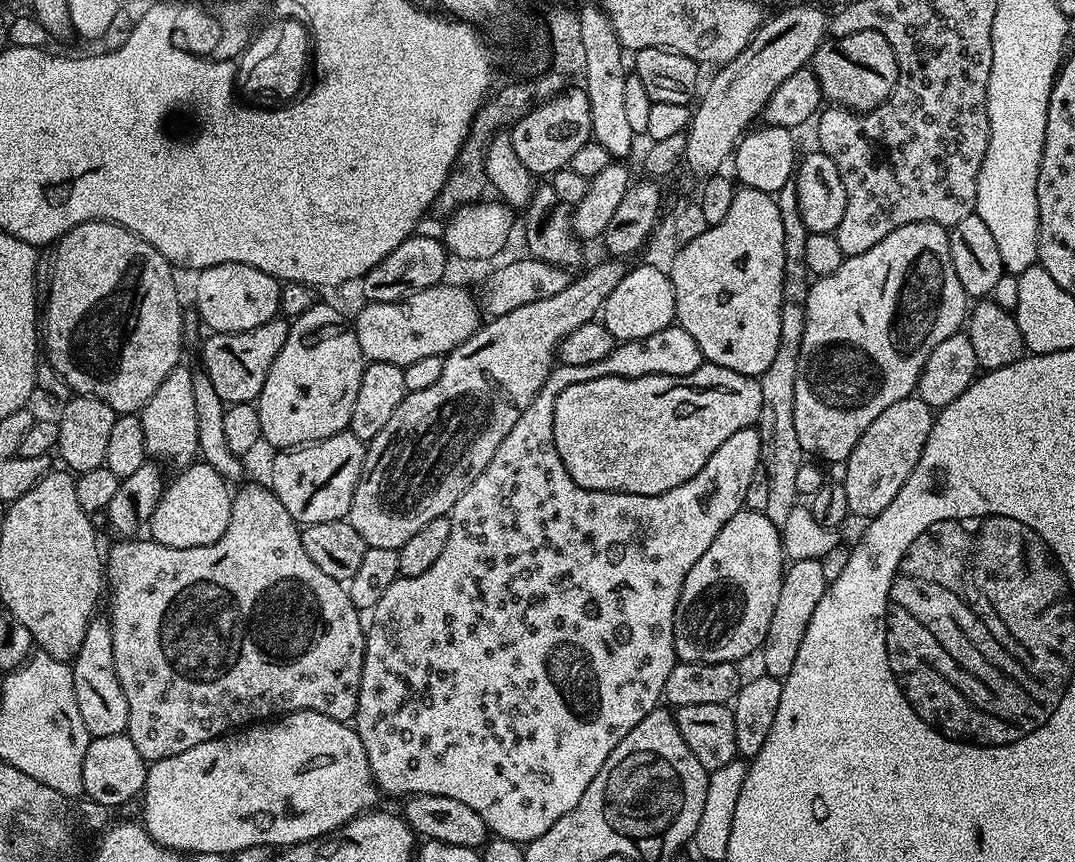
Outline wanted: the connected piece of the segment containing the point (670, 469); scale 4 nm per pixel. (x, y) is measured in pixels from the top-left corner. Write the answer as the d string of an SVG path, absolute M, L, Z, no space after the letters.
M701 363L694 374L685 376L596 376L592 380L583 380L577 384L566 386L562 394L554 402L552 415L552 433L554 446L574 482L591 492L625 492L639 496L660 496L663 492L674 490L674 486L682 486L690 478L694 478L706 466L708 459L716 453L718 446L726 442L726 438L734 438L738 430L753 427L760 419L762 410L762 390L757 377L738 374L734 370L726 370L717 364Z

